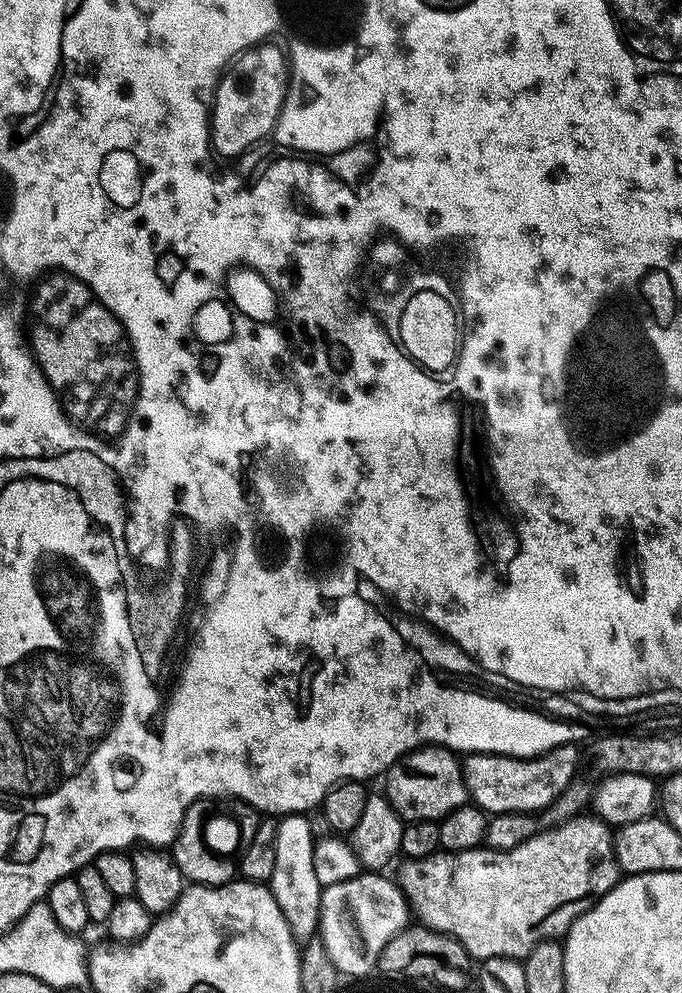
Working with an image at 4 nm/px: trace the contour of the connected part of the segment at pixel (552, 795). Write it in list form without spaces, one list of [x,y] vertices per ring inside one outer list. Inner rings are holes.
[[[575,743],[558,745],[540,756],[520,760],[493,752],[473,752],[462,760],[468,799],[492,816],[507,812],[537,814],[555,802],[580,772],[580,748]]]

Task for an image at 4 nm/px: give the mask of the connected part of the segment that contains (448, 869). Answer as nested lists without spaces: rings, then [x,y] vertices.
[[[595,814],[578,815],[572,820],[558,825],[556,828],[548,828],[538,832],[536,835],[531,836],[529,840],[514,846],[512,849],[498,851],[494,848],[481,846],[471,848],[465,852],[446,852],[441,850],[430,854],[426,858],[405,859],[403,863],[404,865],[400,868],[400,876],[398,875],[398,883],[404,892],[404,897],[408,899],[408,905],[414,913],[415,919],[417,916],[420,919],[417,921],[423,927],[433,928],[435,932],[445,932],[448,936],[452,936],[455,940],[460,941],[460,945],[472,955],[473,961],[476,962],[483,962],[495,956],[505,956],[511,960],[523,961],[524,957],[528,956],[544,940],[559,941],[568,935],[572,923],[586,910],[590,910],[592,905],[598,903],[622,878],[622,873],[614,852],[613,829],[605,820],[601,820]]]

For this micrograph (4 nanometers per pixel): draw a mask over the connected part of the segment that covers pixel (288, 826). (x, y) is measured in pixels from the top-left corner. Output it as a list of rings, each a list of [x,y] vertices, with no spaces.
[[[304,814],[285,816],[276,826],[276,845],[274,846],[274,874],[270,887],[286,922],[292,931],[292,937],[298,942],[305,942],[317,935],[320,926],[320,907],[322,906],[322,889],[314,874],[314,846],[316,840],[310,834],[310,822]]]

